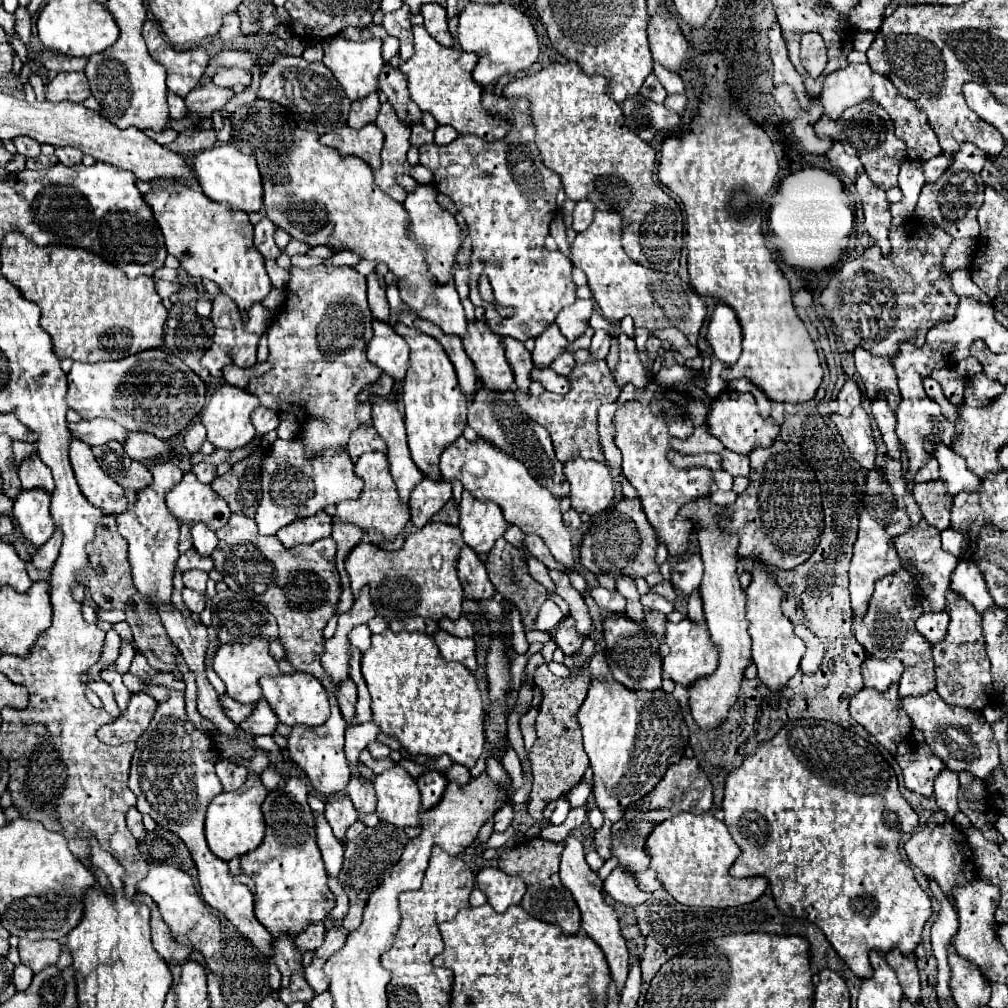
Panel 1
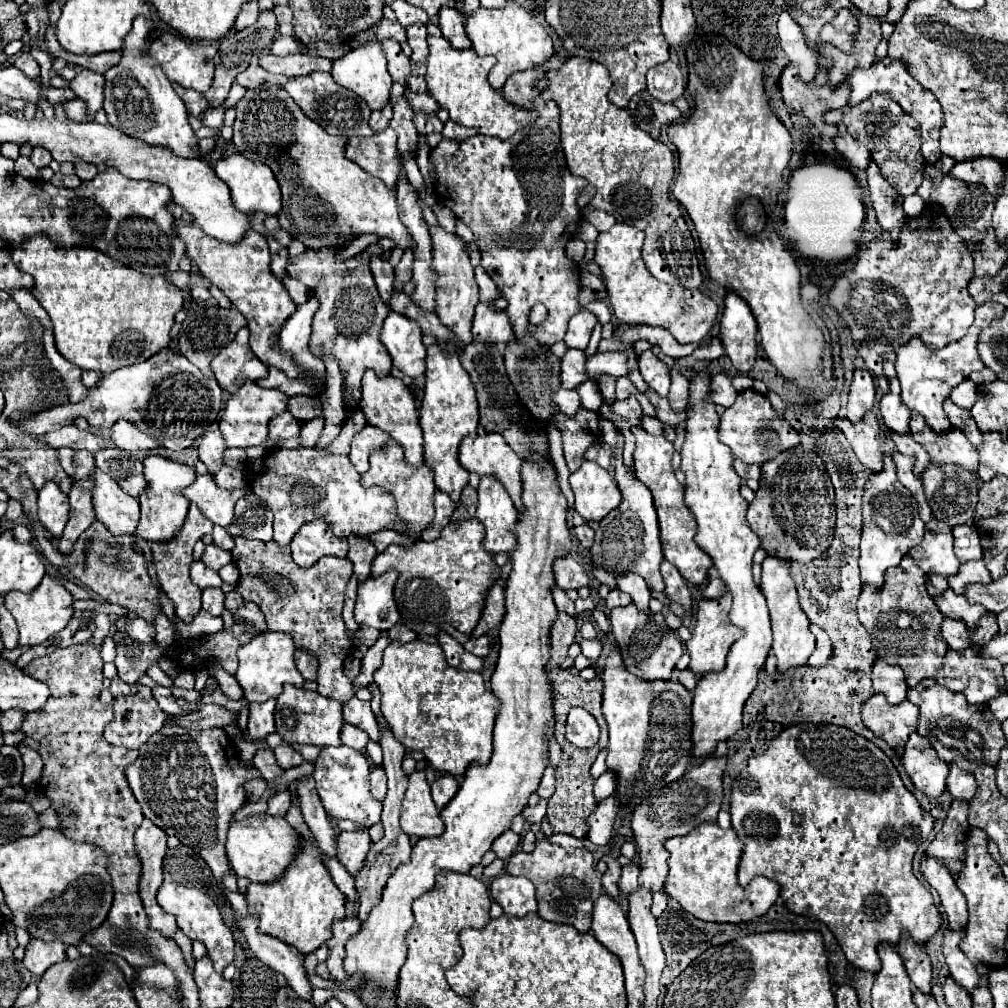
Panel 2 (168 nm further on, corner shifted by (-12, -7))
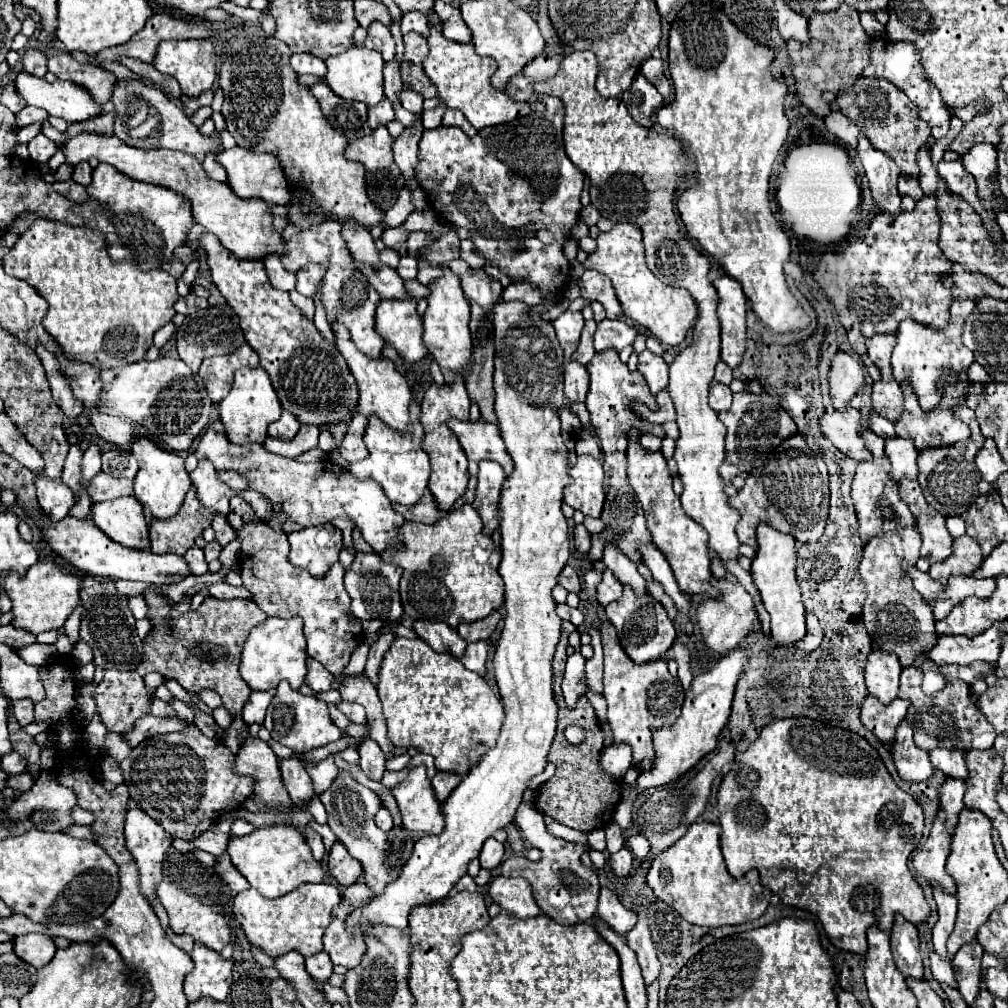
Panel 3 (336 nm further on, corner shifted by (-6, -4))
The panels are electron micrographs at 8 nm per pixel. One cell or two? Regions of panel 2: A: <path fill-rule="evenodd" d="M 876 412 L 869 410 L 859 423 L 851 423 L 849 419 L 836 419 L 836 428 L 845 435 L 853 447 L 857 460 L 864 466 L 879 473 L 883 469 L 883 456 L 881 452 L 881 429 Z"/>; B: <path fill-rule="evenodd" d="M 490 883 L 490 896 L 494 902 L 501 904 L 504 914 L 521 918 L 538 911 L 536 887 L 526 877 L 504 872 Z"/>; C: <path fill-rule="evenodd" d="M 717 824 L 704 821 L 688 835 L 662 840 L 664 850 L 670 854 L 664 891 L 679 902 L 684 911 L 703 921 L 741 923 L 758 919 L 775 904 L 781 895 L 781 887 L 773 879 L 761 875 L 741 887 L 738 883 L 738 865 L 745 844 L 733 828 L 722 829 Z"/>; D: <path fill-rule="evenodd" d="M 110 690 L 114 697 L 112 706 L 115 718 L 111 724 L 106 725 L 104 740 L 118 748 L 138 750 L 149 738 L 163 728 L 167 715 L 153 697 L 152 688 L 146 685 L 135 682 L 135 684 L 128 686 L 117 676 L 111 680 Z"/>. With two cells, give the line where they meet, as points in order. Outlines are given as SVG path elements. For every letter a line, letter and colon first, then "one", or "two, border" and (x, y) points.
A: one
B: one
C: one
D: one

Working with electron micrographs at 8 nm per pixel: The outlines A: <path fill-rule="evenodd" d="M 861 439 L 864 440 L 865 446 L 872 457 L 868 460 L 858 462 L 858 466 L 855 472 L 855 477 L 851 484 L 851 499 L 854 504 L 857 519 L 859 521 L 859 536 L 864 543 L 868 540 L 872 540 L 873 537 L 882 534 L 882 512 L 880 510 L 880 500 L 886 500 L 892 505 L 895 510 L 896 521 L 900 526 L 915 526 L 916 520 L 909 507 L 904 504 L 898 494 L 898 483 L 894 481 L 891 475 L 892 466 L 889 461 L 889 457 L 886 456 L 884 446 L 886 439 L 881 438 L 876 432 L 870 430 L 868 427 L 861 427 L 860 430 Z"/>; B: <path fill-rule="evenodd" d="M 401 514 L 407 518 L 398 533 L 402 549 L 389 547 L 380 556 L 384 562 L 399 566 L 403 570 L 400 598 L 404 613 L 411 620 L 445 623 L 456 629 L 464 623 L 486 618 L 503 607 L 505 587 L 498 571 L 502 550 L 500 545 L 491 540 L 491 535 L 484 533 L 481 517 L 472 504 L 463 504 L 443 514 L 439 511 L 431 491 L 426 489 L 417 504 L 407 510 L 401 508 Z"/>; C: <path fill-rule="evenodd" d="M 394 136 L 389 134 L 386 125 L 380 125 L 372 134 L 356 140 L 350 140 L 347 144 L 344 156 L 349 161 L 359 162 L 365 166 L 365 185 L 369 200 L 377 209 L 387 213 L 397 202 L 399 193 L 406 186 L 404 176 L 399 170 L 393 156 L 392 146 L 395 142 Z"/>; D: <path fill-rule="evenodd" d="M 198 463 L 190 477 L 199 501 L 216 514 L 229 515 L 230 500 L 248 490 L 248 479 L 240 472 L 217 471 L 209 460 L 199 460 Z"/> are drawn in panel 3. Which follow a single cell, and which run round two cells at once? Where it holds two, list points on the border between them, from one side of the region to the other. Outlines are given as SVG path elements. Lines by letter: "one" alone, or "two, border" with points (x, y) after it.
A: one
B: two, border (442, 513), (432, 523), (407, 521)
C: one
D: two, border (218, 471), (218, 477), (236, 493)

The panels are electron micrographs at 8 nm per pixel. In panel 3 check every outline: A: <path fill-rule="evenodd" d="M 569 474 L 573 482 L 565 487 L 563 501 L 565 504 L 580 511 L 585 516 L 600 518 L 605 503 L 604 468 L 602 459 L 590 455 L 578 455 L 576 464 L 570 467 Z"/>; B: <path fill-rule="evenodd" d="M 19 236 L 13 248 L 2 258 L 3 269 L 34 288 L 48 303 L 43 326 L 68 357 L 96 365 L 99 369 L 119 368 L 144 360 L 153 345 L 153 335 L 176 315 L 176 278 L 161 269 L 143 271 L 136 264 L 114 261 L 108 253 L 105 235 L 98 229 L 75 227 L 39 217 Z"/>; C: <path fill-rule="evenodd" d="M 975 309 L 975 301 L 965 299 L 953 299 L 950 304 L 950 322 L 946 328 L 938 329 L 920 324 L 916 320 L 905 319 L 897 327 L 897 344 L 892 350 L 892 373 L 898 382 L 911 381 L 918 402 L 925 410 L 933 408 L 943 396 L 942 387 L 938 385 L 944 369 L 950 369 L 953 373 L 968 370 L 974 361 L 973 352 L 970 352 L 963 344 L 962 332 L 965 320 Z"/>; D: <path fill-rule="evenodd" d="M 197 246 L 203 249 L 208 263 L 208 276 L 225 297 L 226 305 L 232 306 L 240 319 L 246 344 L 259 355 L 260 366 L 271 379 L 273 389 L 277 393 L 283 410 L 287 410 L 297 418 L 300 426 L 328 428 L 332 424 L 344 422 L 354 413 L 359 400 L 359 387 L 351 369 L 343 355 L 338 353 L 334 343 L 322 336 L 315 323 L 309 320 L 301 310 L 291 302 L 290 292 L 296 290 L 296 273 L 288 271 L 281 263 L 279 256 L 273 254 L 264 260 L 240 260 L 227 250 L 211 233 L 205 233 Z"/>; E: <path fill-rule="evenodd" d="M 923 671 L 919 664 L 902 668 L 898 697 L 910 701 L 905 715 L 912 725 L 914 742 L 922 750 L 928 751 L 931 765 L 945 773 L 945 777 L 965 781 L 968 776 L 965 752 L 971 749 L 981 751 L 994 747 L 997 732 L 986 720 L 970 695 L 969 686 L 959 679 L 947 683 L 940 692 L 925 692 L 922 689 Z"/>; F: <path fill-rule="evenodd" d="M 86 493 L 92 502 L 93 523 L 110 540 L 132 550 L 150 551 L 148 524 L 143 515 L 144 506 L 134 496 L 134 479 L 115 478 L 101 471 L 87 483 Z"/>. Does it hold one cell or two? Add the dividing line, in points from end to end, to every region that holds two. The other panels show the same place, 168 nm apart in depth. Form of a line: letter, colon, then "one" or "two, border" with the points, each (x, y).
A: one
B: one
C: one
D: two, border (262, 260), (268, 281), (275, 288), (289, 292)
E: two, border (928, 751), (938, 746), (962, 748), (965, 751)
F: two, border (133, 495), (124, 495), (113, 499), (97, 501), (92, 504)

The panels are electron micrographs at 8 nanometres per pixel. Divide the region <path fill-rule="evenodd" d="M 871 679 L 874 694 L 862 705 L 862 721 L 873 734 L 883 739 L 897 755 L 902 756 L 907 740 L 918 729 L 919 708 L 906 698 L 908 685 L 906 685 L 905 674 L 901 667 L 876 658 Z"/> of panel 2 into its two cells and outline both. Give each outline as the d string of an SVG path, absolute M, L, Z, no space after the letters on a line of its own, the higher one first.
M876 658L872 668L872 689L874 694L883 694L887 702L896 705L905 700L908 685L901 667L883 662Z
M873 694L862 705L861 716L865 727L902 756L907 740L918 729L918 711L907 698L891 705L883 694Z

